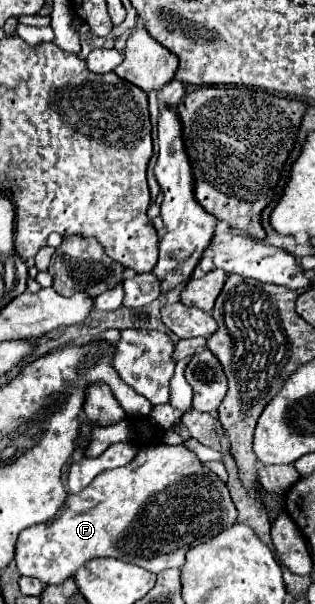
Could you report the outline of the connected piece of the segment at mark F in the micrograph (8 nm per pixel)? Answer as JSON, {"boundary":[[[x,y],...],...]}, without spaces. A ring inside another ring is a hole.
{"boundary":[[[164,444],[142,446],[130,464],[126,464],[122,468],[104,470],[90,482],[90,486],[82,494],[70,494],[66,506],[62,506],[62,510],[56,514],[56,518],[52,522],[44,522],[44,524],[30,526],[30,528],[22,530],[22,534],[18,536],[18,542],[16,542],[16,564],[18,564],[18,570],[22,576],[38,578],[44,584],[62,584],[66,578],[70,578],[74,574],[74,570],[78,570],[78,566],[82,566],[82,562],[88,562],[90,558],[106,558],[106,556],[138,564],[142,568],[158,574],[166,568],[180,568],[184,562],[186,550],[190,550],[190,546],[196,546],[200,542],[206,542],[210,536],[220,534],[222,530],[226,530],[228,526],[232,526],[236,522],[236,516],[238,516],[238,512],[236,512],[236,506],[232,504],[232,498],[226,490],[226,484],[210,468],[204,468],[204,464],[198,460],[198,456],[192,450],[188,450],[184,444],[178,444],[178,446],[164,446]]]}

